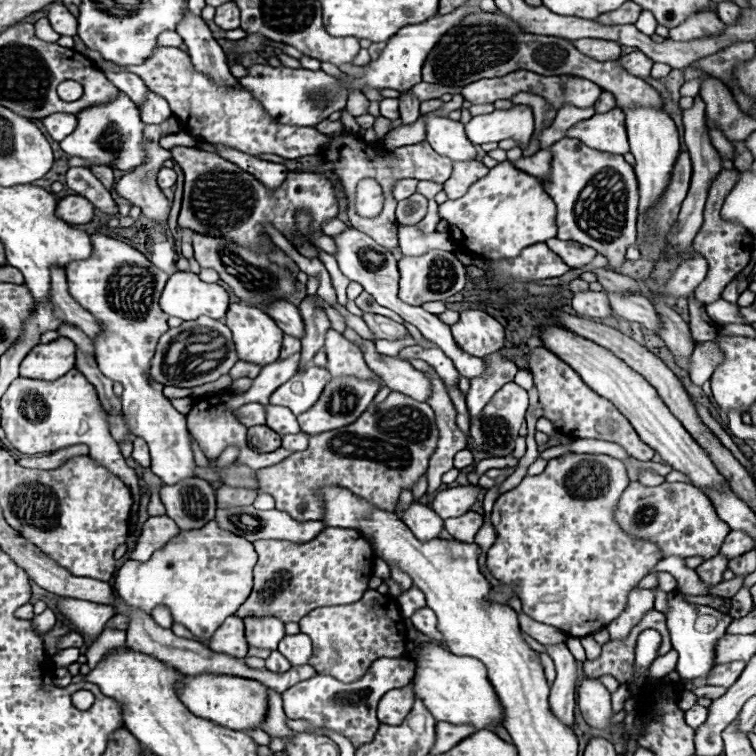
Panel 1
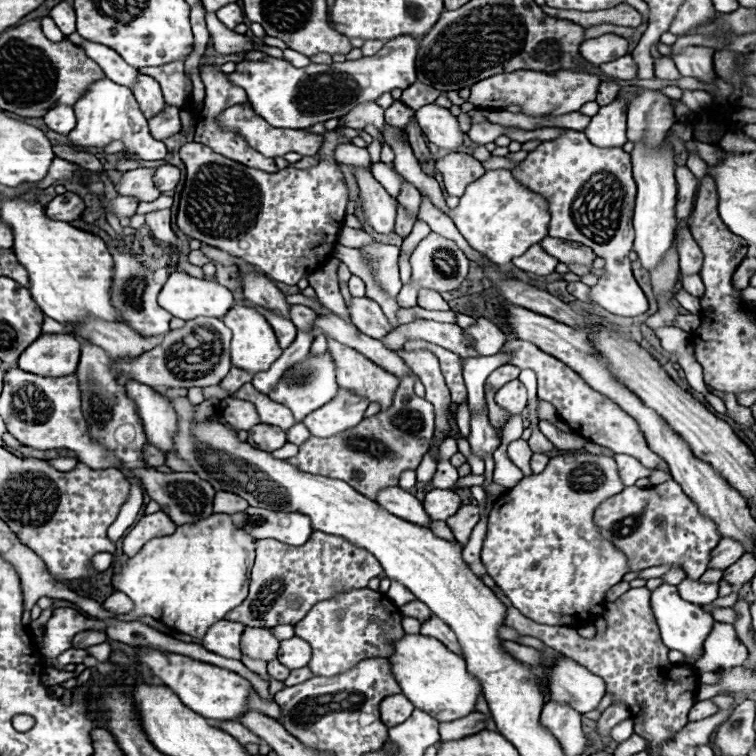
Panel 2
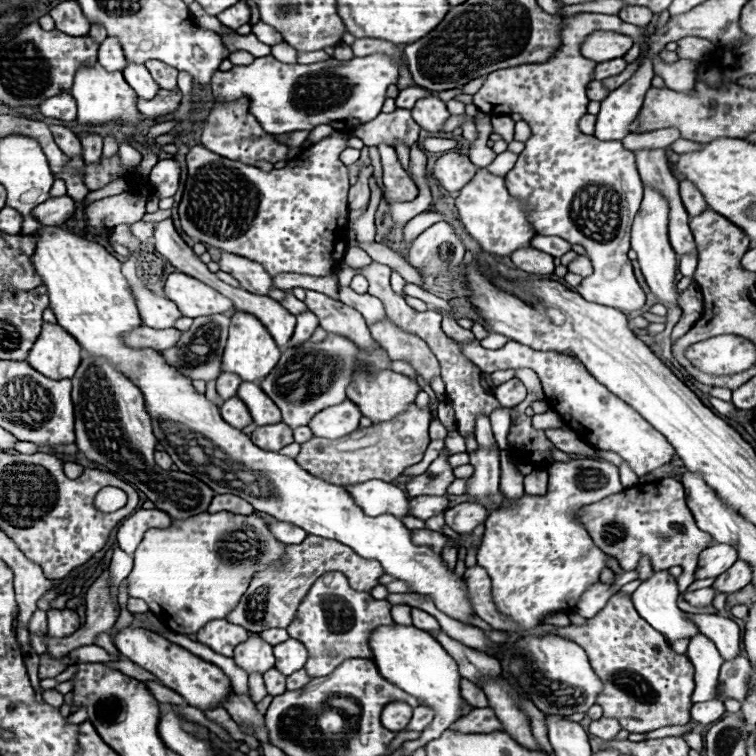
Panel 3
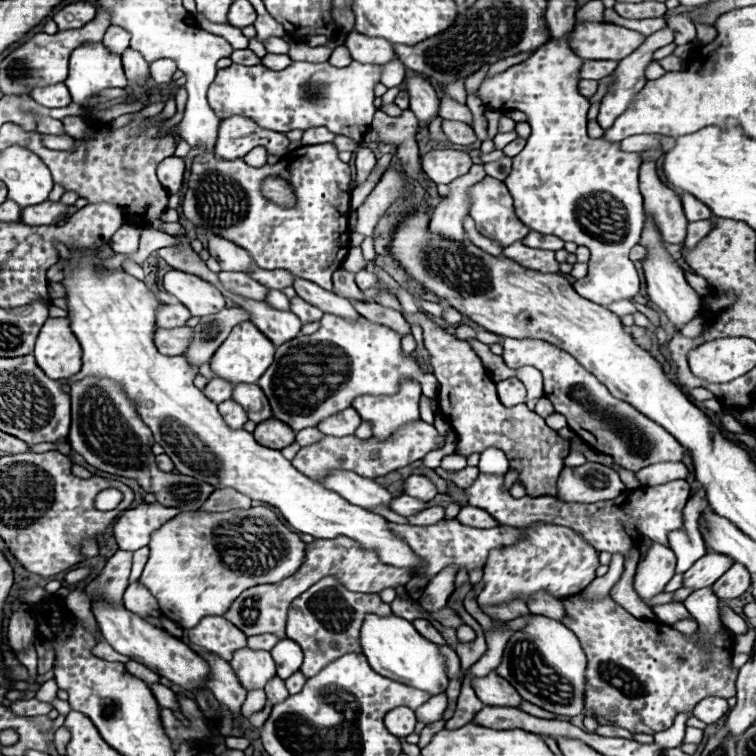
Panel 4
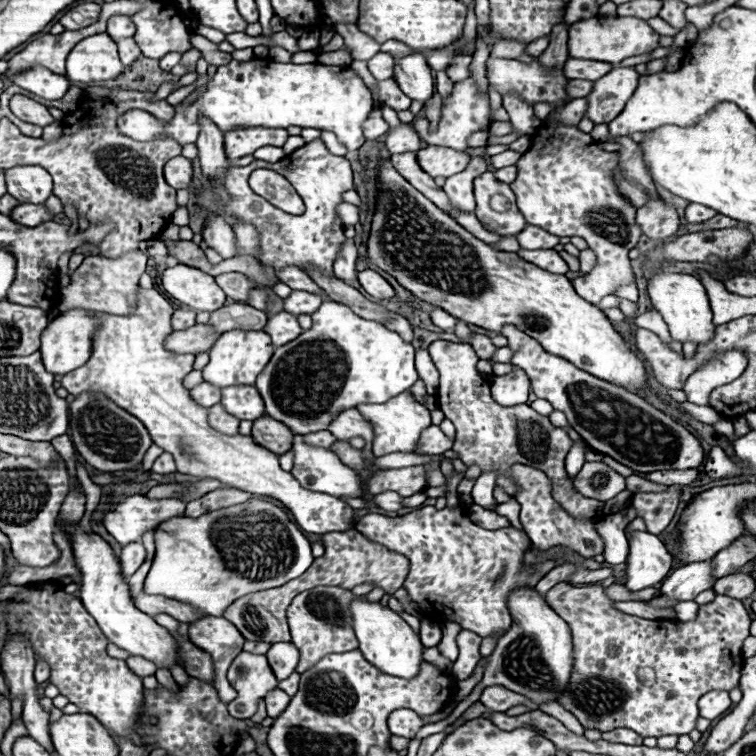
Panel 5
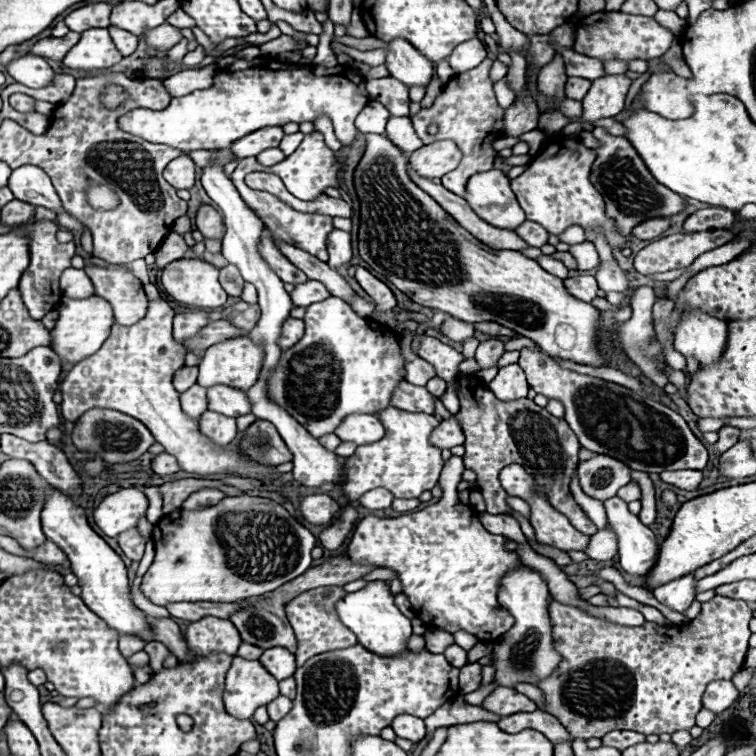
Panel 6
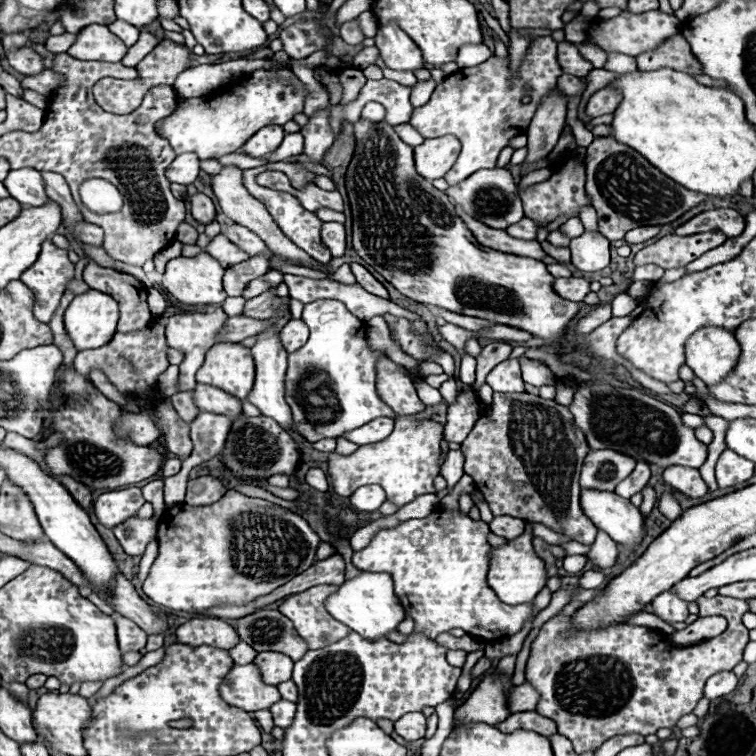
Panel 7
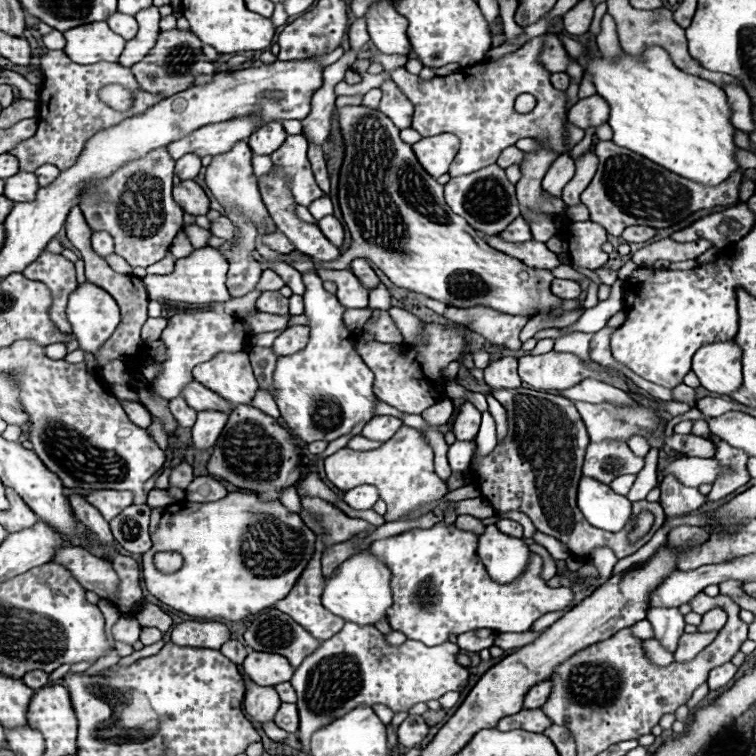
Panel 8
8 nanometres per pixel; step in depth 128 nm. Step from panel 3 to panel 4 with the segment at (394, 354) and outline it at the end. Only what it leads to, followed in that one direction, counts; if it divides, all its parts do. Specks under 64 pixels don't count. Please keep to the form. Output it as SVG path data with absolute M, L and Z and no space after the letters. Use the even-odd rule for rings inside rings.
M350 300L356 308L356 312L368 320L372 320L374 324L382 324L388 326L392 330L396 330L400 336L406 336L410 332L408 322L402 318L402 314L398 310L380 306L378 302L358 302L358 300Z

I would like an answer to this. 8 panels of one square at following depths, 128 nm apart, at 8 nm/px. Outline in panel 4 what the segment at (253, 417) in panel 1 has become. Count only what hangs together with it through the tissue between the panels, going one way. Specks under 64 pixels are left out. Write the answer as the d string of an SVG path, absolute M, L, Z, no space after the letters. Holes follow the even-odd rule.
M230 400L228 404L220 404L220 406L218 406L218 412L222 414L226 426L230 426L232 430L240 430L240 428L244 426L244 422L248 420L248 418L244 416L244 410L238 408L238 404L232 404L232 400Z

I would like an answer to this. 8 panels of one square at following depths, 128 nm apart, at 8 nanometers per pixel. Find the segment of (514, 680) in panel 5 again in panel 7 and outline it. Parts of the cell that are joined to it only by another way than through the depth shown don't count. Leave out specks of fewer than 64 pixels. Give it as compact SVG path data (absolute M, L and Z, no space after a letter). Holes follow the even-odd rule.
M526 521L525 532L514 540L508 540L502 546L490 548L490 570L488 570L488 584L498 594L498 598L506 604L524 604L532 602L536 594L546 584L546 572L544 572L544 560L538 558L534 546L532 546L532 523Z

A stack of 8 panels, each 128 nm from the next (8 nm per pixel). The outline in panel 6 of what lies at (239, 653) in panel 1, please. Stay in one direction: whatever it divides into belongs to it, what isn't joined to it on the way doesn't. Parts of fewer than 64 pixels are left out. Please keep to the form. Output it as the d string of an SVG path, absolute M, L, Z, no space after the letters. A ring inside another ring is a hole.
M198 620L190 624L184 634L188 648L196 656L206 656L210 652L226 652L230 656L236 654L242 644L238 630L230 620Z

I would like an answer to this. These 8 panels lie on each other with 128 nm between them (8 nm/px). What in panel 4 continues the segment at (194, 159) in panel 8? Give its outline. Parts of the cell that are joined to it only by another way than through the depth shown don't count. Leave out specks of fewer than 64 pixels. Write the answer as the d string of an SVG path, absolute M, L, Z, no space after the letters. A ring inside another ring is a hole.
M172 156L172 158L158 164L158 180L164 184L164 188L170 194L176 194L182 188L184 170L186 170L184 160L178 156Z

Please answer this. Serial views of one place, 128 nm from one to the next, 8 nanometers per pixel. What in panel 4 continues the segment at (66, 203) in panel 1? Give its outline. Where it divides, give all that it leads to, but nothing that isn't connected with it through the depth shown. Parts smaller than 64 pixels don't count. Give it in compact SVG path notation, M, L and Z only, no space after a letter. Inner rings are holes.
M44 202L44 204L36 204L36 208L22 208L20 212L20 222L28 224L28 226L50 226L50 224L58 224L64 216L64 212L68 210L68 206L60 204L60 202Z

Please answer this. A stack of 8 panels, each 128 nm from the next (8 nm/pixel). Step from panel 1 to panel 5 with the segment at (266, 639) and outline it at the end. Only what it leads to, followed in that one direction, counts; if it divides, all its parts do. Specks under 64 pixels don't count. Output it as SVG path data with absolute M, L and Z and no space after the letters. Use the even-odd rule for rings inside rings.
M240 652L228 668L228 682L236 690L236 698L228 704L228 712L238 720L248 720L254 716L256 706L264 696L276 688L278 680L268 668L266 656Z

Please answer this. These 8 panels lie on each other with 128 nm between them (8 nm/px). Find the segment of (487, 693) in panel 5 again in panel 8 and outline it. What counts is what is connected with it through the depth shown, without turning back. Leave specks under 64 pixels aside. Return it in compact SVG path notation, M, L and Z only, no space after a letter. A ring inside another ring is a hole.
M546 680L546 682L542 682L542 684L532 686L532 688L528 690L526 698L524 698L524 708L528 708L528 710L542 708L542 706L544 706L544 702L548 700L550 692L552 692L552 682L550 682L550 680Z

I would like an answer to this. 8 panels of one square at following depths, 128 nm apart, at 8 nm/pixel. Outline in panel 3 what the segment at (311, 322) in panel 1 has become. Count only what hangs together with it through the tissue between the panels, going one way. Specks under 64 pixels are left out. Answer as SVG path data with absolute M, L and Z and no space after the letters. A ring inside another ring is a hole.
M286 292L284 300L280 300L280 304L282 304L290 314L300 314L300 312L304 312L304 310L306 310L306 304L304 304L302 300L294 298L290 292Z

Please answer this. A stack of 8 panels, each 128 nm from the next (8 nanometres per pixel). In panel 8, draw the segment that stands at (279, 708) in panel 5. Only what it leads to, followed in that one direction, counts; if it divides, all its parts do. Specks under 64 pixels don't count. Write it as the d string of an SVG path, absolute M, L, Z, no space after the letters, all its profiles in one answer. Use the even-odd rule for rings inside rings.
M282 704L282 706L280 706L280 710L276 712L274 722L276 722L276 726L280 726L282 730L292 732L292 734L298 734L300 718L298 718L296 704Z

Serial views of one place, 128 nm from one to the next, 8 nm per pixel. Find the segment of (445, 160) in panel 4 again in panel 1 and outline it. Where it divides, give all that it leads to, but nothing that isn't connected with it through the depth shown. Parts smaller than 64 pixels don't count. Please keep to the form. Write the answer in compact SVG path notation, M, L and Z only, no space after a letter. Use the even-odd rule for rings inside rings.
M466 160L466 162L454 162L452 164L452 176L444 182L444 192L448 198L460 198L464 192L474 184L476 180L484 178L488 174L488 168L478 160Z

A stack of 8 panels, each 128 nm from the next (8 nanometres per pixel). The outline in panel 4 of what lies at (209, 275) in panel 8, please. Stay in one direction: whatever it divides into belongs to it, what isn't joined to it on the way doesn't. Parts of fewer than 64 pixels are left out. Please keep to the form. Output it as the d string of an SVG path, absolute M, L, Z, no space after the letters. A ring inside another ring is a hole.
M182 270L166 272L164 288L176 296L192 312L192 316L216 314L226 306L226 300L216 286Z

